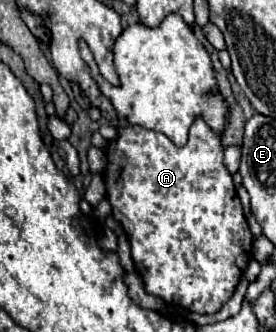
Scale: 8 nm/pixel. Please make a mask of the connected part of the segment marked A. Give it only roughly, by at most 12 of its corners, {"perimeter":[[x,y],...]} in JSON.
{"perimeter":[[122,127],[106,193],[146,293],[216,313],[252,259],[224,149]]}

